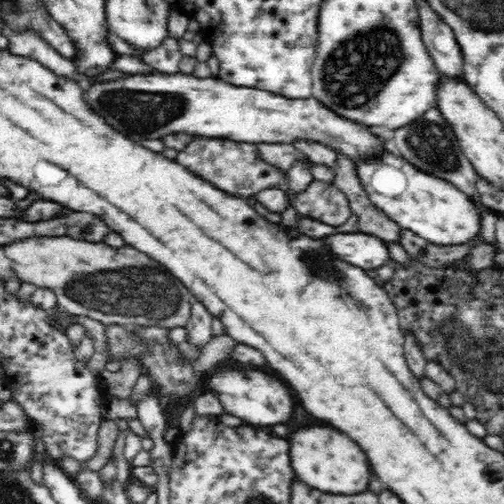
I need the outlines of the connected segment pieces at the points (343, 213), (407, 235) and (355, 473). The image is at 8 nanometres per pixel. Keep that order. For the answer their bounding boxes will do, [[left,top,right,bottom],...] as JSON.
[[288,180,351,227],[399,228,483,269],[290,426,368,495]]

